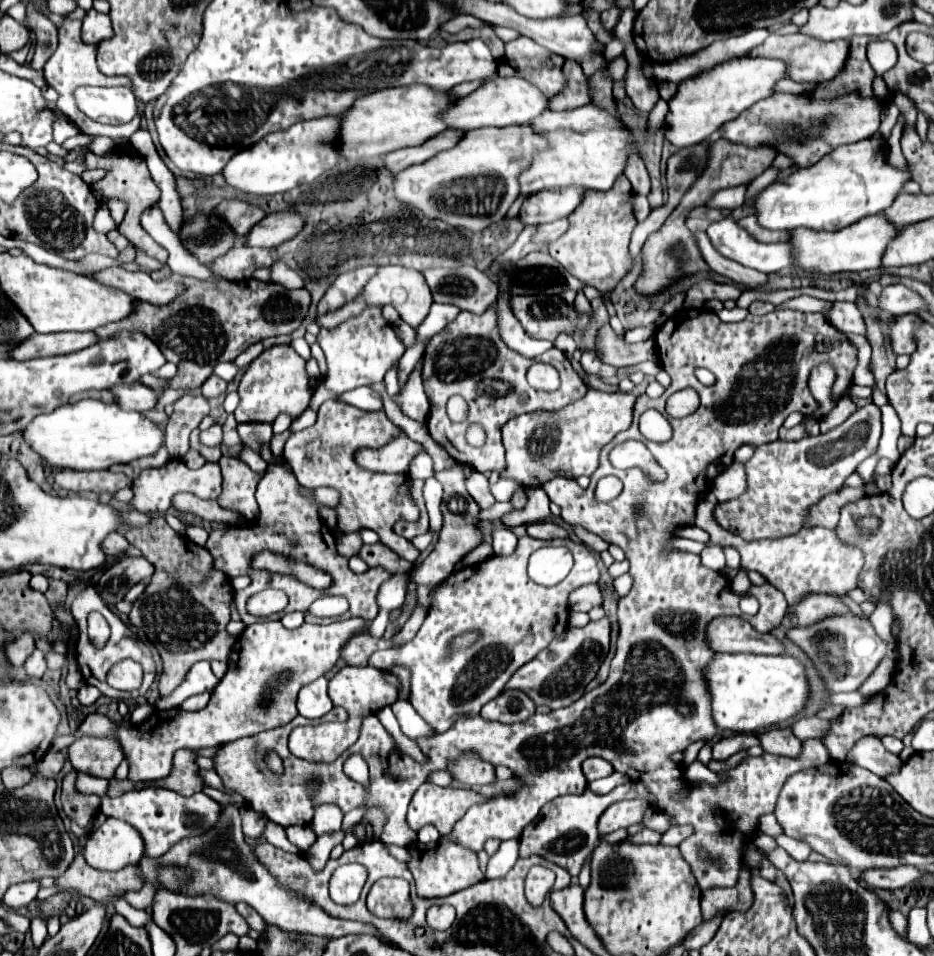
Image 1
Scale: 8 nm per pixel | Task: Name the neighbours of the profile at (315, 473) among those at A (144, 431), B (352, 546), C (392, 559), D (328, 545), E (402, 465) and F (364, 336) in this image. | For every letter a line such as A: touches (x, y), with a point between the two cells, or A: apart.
A: apart
B: touches (349, 532)
C: touches (395, 552)
D: touches (331, 488)
E: touches (376, 447)
F: touches (326, 401)

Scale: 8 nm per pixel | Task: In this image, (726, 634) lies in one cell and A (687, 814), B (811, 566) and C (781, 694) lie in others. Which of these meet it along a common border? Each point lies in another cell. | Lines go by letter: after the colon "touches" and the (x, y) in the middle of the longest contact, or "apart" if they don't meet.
A: touches (705, 630)
B: apart
C: touches (747, 652)

